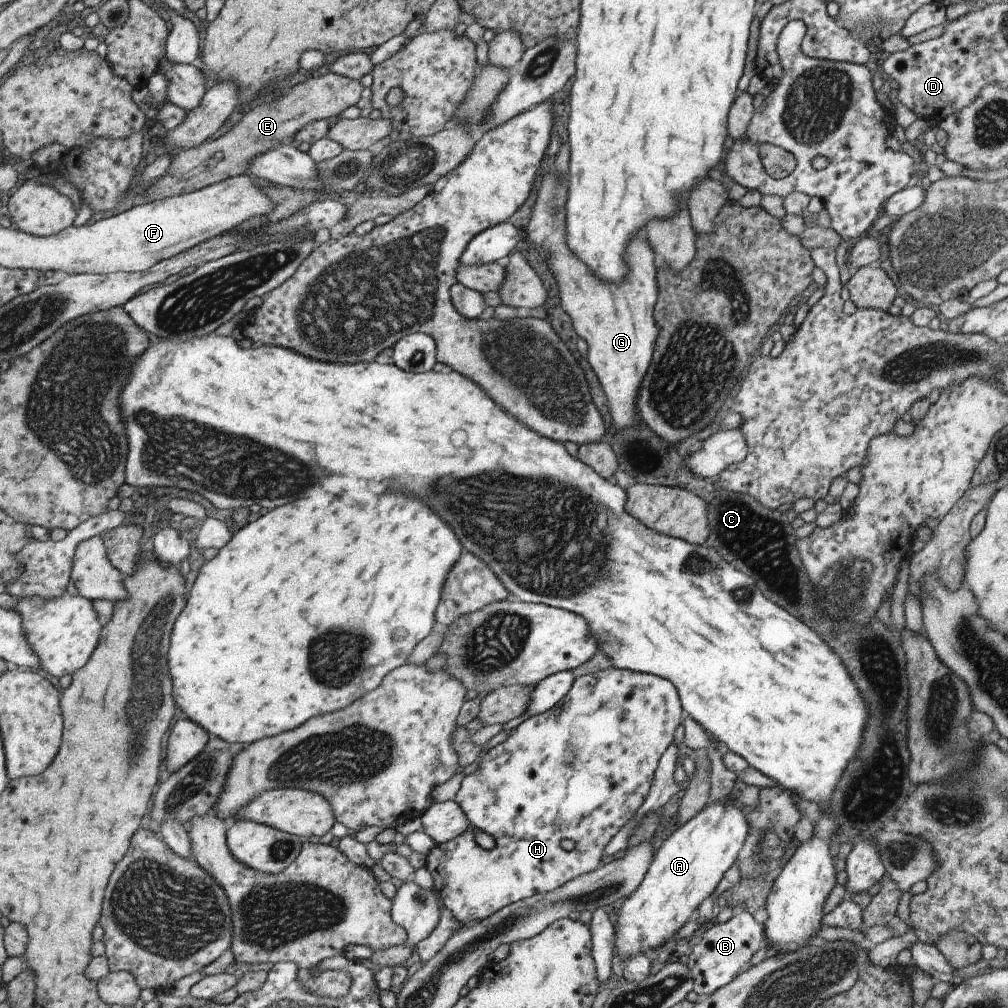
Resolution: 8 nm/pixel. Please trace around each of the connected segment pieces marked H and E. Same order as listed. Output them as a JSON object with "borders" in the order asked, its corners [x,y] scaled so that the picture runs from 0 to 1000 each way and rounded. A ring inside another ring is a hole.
{"borders":[[[[604,661],[587,669],[570,672],[564,685],[548,701],[545,701],[541,706],[523,711],[508,722],[499,736],[492,738],[477,750],[473,763],[458,772],[455,783],[448,794],[458,804],[459,810],[464,815],[463,821],[455,829],[443,835],[430,838],[430,841],[423,847],[421,857],[429,871],[429,879],[435,886],[438,899],[446,903],[448,910],[456,917],[457,921],[467,917],[467,915],[483,911],[492,903],[514,892],[548,884],[553,879],[561,877],[574,868],[590,863],[599,846],[599,839],[602,839],[608,828],[626,813],[633,800],[642,790],[654,751],[658,748],[661,740],[668,736],[670,723],[679,710],[672,686],[666,681],[666,677],[662,677],[654,671],[648,671],[646,668],[611,664]],[[471,825],[485,827],[489,831],[490,839],[487,842],[479,842],[469,830]]],[[[324,72],[307,77],[289,85],[281,95],[275,95],[273,101],[253,103],[247,111],[237,115],[231,125],[209,141],[200,141],[188,148],[180,148],[170,155],[168,165],[161,174],[150,180],[144,187],[143,201],[157,199],[166,195],[188,191],[205,184],[238,174],[247,162],[262,151],[279,144],[291,142],[292,133],[309,120],[322,120],[335,115],[344,106],[349,106],[358,93],[359,85],[352,78],[337,73]]]]}

